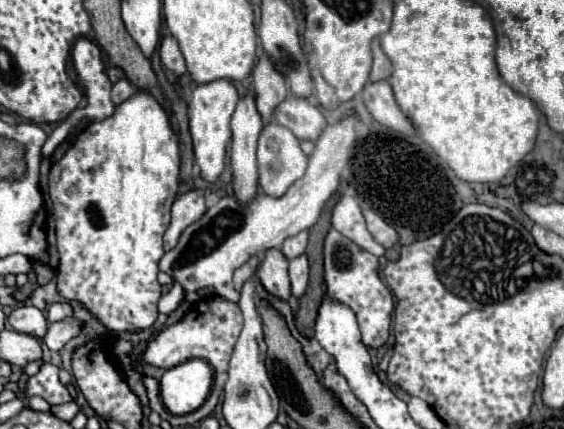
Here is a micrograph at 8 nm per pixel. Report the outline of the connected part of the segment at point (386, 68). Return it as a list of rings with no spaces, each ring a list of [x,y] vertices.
[[[375,38],[371,42],[371,52],[373,52],[373,70],[371,70],[371,78],[369,80],[381,80],[381,78],[389,78],[391,76],[391,62],[385,56],[385,52],[381,50],[379,38]]]

